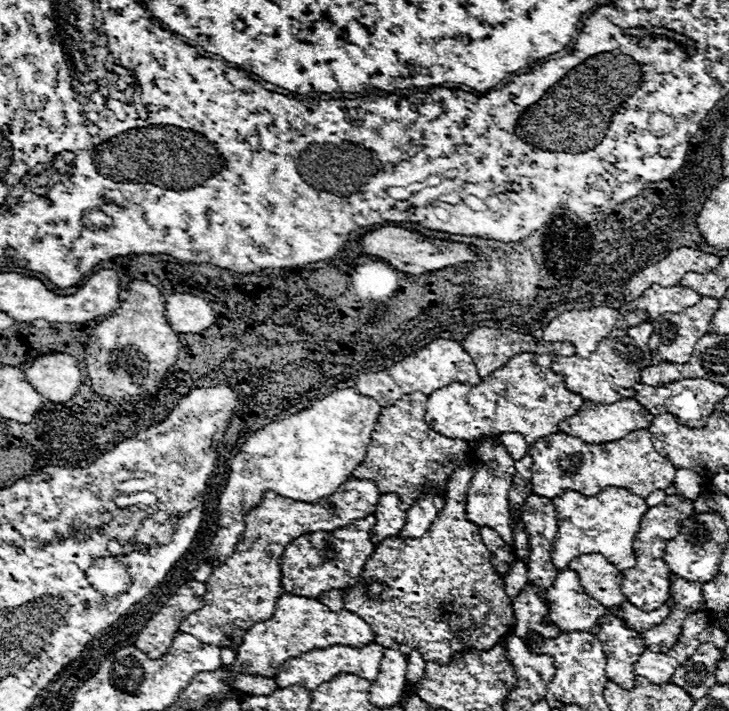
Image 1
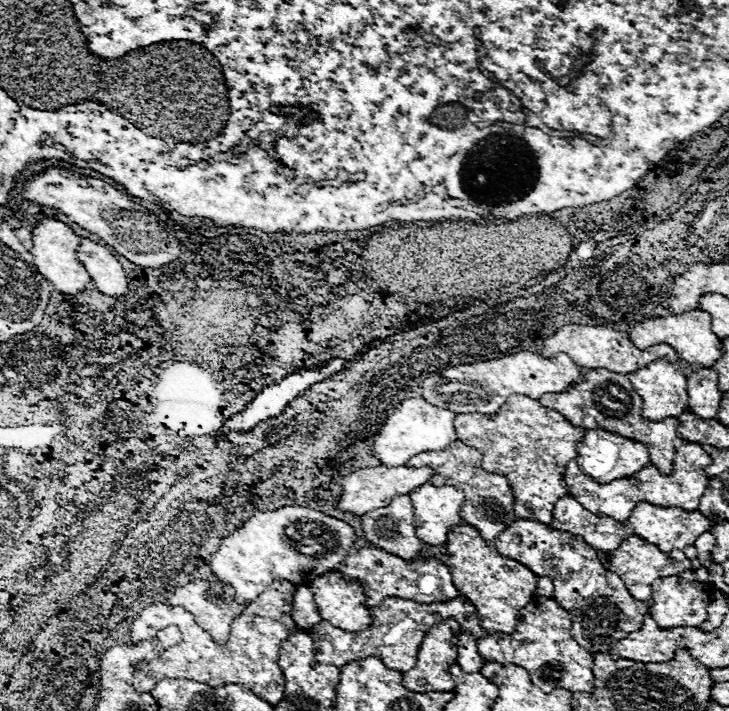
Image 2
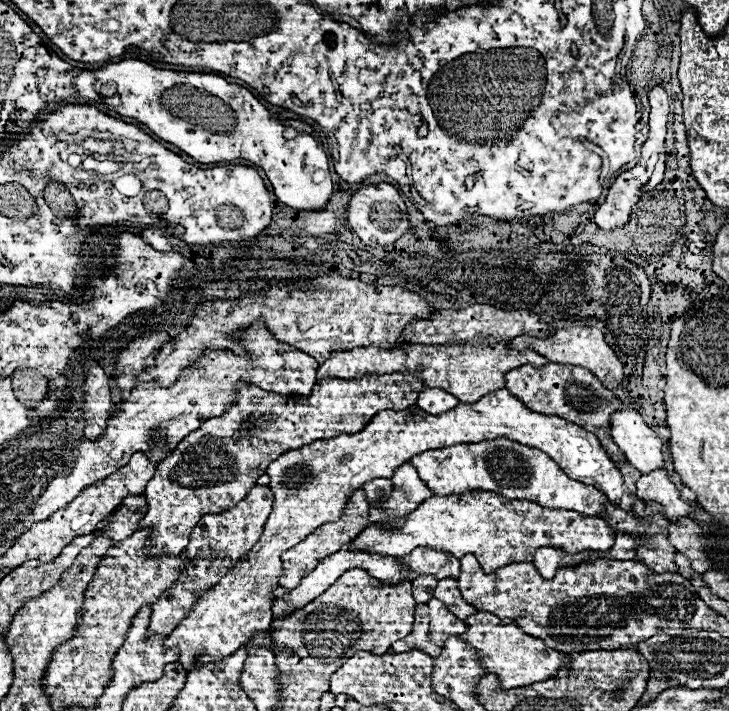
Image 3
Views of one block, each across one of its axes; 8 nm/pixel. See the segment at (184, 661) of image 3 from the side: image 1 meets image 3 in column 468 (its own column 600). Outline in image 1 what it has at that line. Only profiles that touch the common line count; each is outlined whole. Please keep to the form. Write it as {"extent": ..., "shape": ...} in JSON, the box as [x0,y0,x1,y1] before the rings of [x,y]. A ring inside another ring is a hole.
{"extent":[558,398,654,444],"shape":[[[624,398],[616,404],[598,404],[598,402],[586,400],[584,406],[572,418],[566,418],[558,424],[558,430],[566,432],[574,438],[580,438],[588,444],[602,444],[602,442],[620,440],[620,438],[624,438],[626,434],[630,434],[638,428],[650,428],[652,420],[654,420],[654,416],[634,398]]]}

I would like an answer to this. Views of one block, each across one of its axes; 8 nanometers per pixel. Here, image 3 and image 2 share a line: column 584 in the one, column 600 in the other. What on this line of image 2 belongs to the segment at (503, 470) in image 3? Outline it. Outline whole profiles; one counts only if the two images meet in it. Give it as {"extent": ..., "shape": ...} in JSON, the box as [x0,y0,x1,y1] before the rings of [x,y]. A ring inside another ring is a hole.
{"extent":[566,442,712,522],"shape":[[[680,442],[680,446],[676,448],[676,456],[674,456],[674,472],[672,476],[664,476],[656,470],[656,466],[648,466],[644,470],[640,470],[640,474],[626,478],[626,480],[616,480],[610,484],[596,484],[594,478],[582,474],[582,470],[578,468],[576,462],[568,464],[566,468],[566,484],[570,488],[570,494],[586,508],[592,510],[594,514],[600,516],[610,516],[616,522],[624,522],[628,520],[628,516],[632,514],[634,504],[638,502],[652,502],[656,506],[676,506],[682,510],[696,510],[698,502],[702,498],[702,494],[708,488],[708,474],[704,472],[704,468],[712,464],[712,458],[708,456],[708,452],[698,446],[696,442]]]}

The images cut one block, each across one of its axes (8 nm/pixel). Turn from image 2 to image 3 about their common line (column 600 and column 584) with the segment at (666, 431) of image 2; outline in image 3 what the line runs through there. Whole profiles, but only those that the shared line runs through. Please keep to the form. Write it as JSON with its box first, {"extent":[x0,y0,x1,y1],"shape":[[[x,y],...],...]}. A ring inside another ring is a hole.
{"extent":[506,362,622,462],"shape":[[[550,362],[542,368],[520,366],[516,370],[510,370],[510,374],[506,376],[506,388],[520,402],[524,402],[530,410],[534,410],[538,414],[546,414],[546,416],[560,416],[560,418],[574,422],[574,424],[582,426],[584,430],[596,434],[598,440],[602,442],[602,448],[608,452],[610,460],[614,460],[614,462],[622,460],[622,454],[610,436],[612,414],[622,410],[622,400],[588,370],[584,370],[580,366],[560,366],[554,362]]]}

